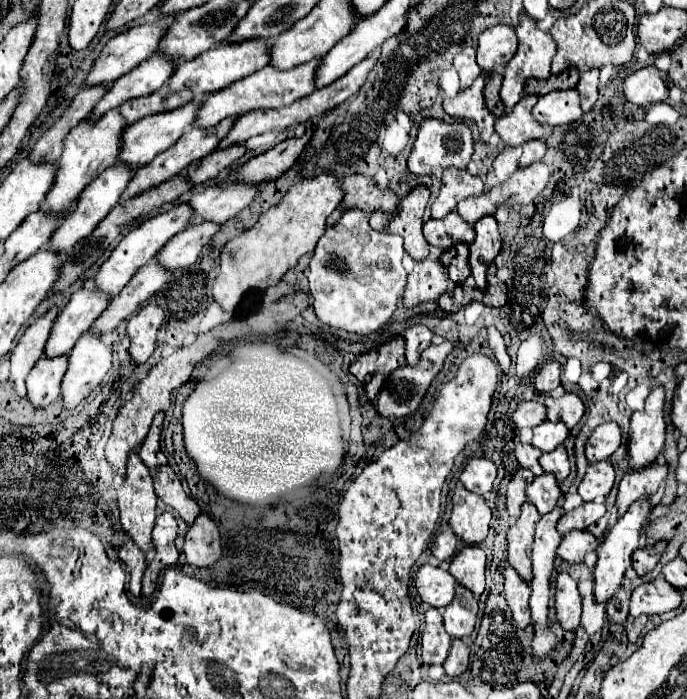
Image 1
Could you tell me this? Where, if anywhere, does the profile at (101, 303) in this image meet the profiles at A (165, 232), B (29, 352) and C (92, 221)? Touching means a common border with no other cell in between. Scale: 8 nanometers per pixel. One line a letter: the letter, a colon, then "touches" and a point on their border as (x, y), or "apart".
A: touches (103, 292)
B: touches (49, 332)
C: apart

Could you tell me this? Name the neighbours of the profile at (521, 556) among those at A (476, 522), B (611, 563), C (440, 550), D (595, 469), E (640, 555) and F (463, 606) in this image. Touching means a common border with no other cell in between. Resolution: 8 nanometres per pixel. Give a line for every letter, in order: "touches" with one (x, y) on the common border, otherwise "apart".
A: apart
B: apart
C: apart
D: apart
E: apart
F: apart

